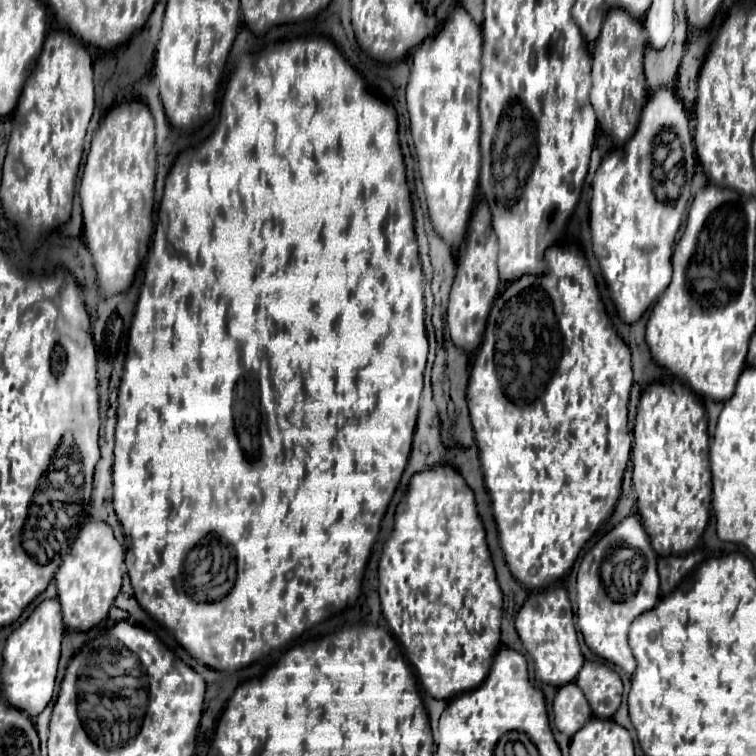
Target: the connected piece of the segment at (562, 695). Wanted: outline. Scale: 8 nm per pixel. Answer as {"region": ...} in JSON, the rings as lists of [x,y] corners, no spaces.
{"region":[[[565,684],[565,688],[557,690],[555,702],[553,702],[553,716],[555,726],[565,736],[577,734],[583,724],[591,718],[591,708],[577,684]]]}

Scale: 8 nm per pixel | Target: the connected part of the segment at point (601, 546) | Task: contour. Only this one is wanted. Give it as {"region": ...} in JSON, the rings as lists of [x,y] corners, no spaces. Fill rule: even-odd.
{"region":[[[637,514],[625,518],[615,530],[591,548],[577,574],[577,624],[587,648],[605,662],[619,666],[627,674],[635,672],[635,658],[627,644],[631,622],[649,612],[659,600],[657,556],[649,548],[649,538]]]}

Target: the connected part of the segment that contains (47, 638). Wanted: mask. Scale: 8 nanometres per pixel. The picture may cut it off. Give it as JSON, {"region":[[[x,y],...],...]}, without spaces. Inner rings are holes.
{"region":[[[51,598],[51,600],[43,600],[33,610],[33,614],[7,638],[3,650],[3,668],[1,668],[3,696],[11,708],[17,708],[29,718],[37,718],[53,696],[63,634],[65,634],[65,626],[61,616],[61,604],[57,604],[57,598]]]}

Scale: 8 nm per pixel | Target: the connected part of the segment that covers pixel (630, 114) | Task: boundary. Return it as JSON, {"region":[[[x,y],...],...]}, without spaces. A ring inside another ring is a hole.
{"region":[[[609,12],[609,16],[605,16],[605,28],[597,38],[597,44],[593,44],[593,88],[589,102],[601,132],[613,138],[617,146],[623,146],[633,136],[645,98],[649,96],[643,74],[645,48],[645,28],[639,20],[633,20],[627,12]]]}

